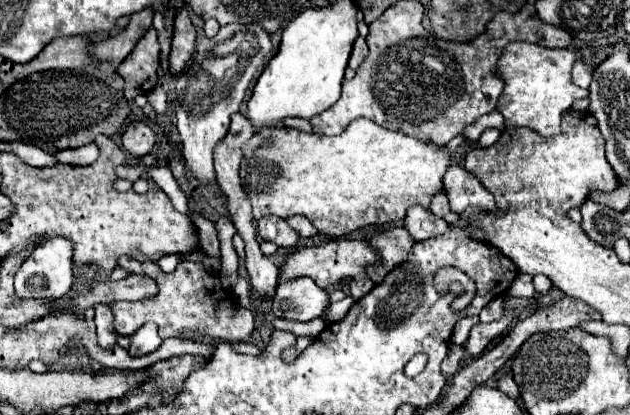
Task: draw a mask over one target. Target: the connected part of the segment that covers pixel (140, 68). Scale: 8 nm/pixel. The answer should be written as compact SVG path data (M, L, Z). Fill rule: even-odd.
M152 27L116 69L116 73L126 81L124 85L126 99L134 99L136 95L148 95L154 89L160 65L158 55L160 45L156 39L156 29Z

